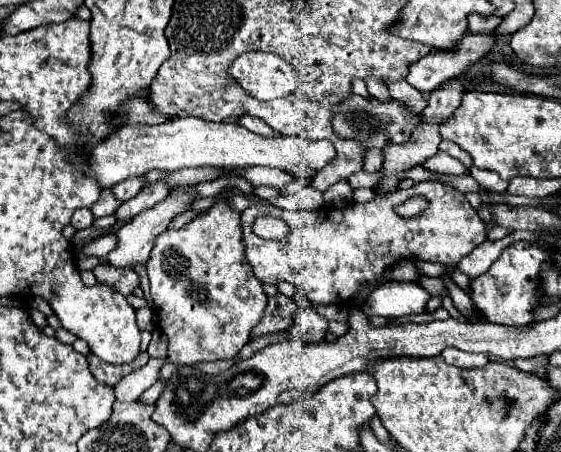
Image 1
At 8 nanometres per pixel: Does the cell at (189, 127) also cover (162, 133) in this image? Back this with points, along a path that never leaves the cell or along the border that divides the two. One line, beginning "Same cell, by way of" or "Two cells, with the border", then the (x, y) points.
Same cell, by way of (176, 127)

